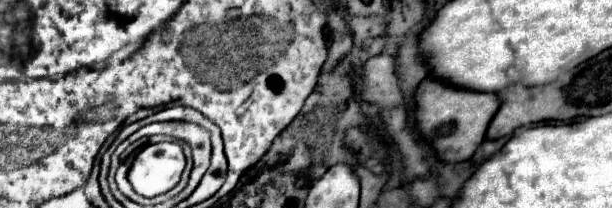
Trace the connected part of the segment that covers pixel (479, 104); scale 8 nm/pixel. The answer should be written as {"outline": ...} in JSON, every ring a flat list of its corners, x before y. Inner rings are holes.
{"outline":[[428,75,418,85,416,105,416,121,424,139,438,151,442,161,446,159,446,163,458,163,470,159,474,151,482,145,488,125,500,107,500,99,496,93,460,89,434,75]]}

